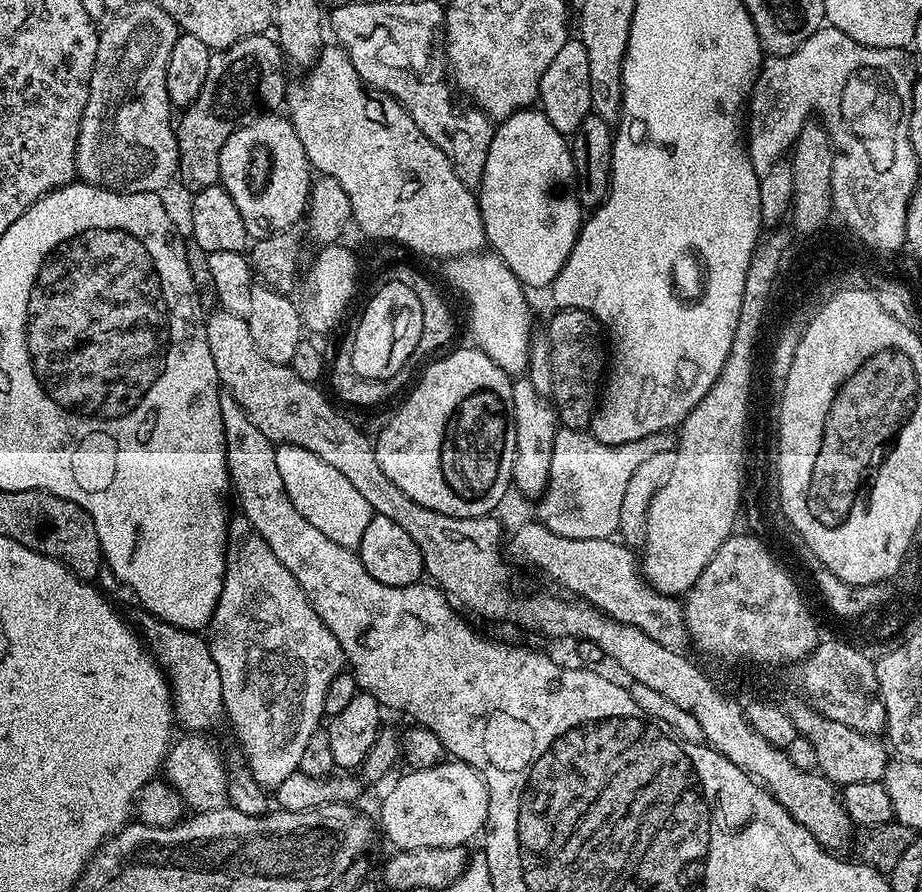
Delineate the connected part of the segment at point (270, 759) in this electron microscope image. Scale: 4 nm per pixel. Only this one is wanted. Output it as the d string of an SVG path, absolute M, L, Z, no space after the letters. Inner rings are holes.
M236 514L228 522L228 545L224 551L224 581L222 582L222 594L218 598L218 606L212 615L212 622L206 629L206 639L210 650L214 654L214 662L218 662L218 674L222 674L222 702L224 703L224 715L227 723L236 727L236 736L240 739L239 751L242 753L248 768L252 771L253 778L260 783L261 788L265 790L275 790L292 772L300 771L299 762L302 754L305 753L305 747L309 745L313 734L322 728L322 721L325 719L324 703L326 702L326 690L330 682L334 682L336 675L345 671L346 661L342 646L338 646L338 638L330 634L326 622L318 618L314 606L306 598L302 586L298 586L298 578L278 562L274 555L274 550L266 546L266 538L242 514Z

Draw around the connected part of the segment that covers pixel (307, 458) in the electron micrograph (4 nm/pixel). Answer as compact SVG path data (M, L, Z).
M293 444L279 445L276 461L278 474L282 474L280 484L286 486L286 494L290 494L290 502L294 502L294 510L298 510L304 523L322 530L322 534L326 534L330 542L338 542L338 546L359 549L362 534L366 534L366 526L370 526L374 513L370 502L366 502L366 498L354 490L346 474L334 470L330 462L322 462L318 454Z

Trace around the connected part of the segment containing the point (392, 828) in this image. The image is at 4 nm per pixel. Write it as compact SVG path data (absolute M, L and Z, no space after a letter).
M455 758L429 768L417 768L405 771L405 776L384 796L384 805L380 808L380 824L388 835L388 840L397 849L413 852L431 848L459 848L467 845L476 835L485 831L488 823L488 787L480 772L470 764L464 764Z

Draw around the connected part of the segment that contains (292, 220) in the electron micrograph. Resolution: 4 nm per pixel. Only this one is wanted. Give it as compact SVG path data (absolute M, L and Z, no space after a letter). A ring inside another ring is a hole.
M260 114L241 123L226 138L220 155L220 183L226 194L234 198L249 237L256 240L301 223L314 179L306 150L302 150L291 120L276 115L280 114Z

